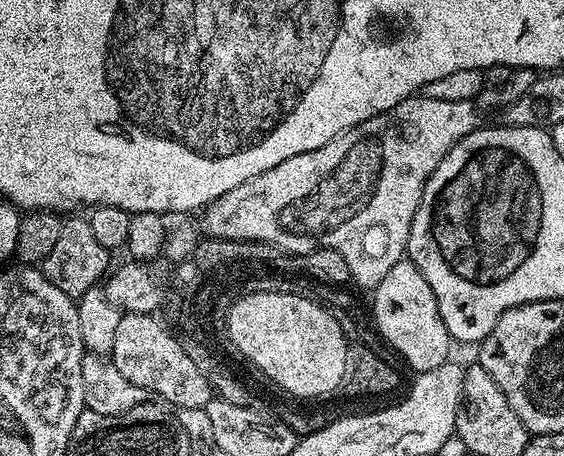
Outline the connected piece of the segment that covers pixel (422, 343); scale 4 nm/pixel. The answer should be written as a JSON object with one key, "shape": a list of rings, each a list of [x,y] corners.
{"shape":[[[407,258],[390,266],[390,274],[378,282],[371,296],[372,316],[376,319],[376,328],[381,338],[413,368],[413,373],[434,370],[449,363],[450,337],[438,314],[434,290],[430,290],[430,282],[422,278],[422,270],[418,270],[418,266],[414,266]]]}

